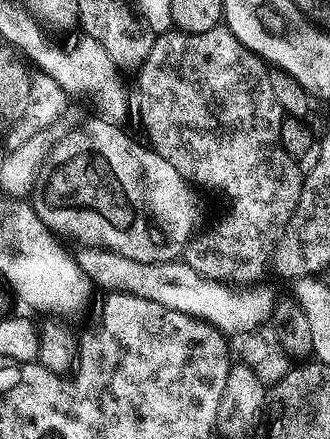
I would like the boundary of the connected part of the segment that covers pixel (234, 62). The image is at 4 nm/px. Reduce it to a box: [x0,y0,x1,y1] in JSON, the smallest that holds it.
[136,24,304,282]

